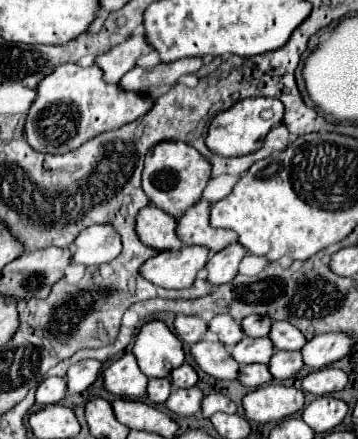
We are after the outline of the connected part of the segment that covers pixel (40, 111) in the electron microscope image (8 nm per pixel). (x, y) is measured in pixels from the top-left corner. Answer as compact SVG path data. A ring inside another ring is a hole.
M62 64L44 80L40 80L36 88L36 100L26 114L24 132L28 144L36 152L66 154L102 132L110 132L138 120L150 108L152 98L136 92L122 92L116 84L104 82L102 72L96 66L80 68L78 64ZM58 104L66 104L70 108L52 108Z

